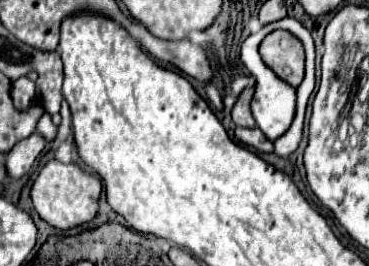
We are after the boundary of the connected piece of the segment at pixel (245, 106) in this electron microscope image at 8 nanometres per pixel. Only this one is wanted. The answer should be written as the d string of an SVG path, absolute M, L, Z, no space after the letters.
M251 78L247 88L239 94L237 98L237 104L233 108L233 122L237 126L245 126L245 128L253 128L255 126L255 120L251 116L251 98L253 98L253 92L255 92L255 80Z

